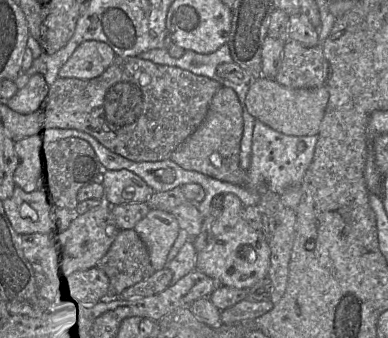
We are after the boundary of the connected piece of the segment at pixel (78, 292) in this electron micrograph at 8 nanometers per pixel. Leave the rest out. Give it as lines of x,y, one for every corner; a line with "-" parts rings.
97,267
74,276
66,285
76,305
92,305
109,298
109,279

